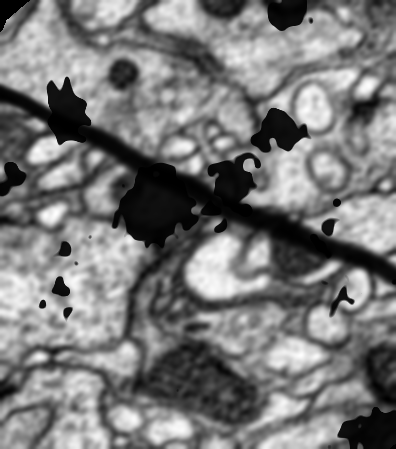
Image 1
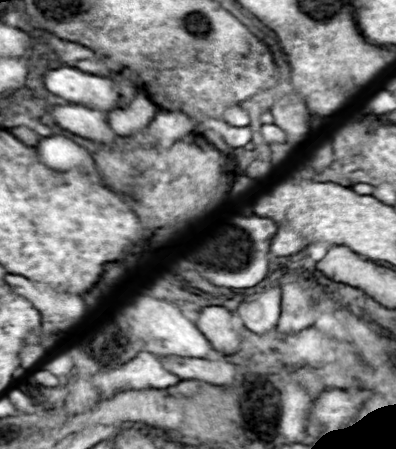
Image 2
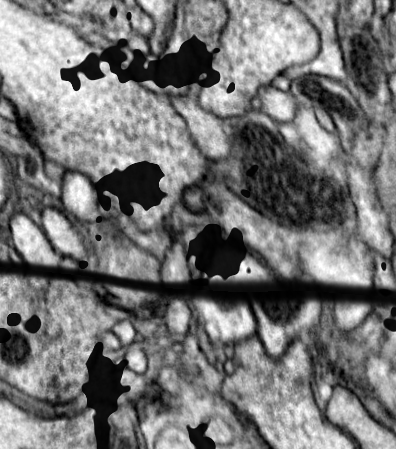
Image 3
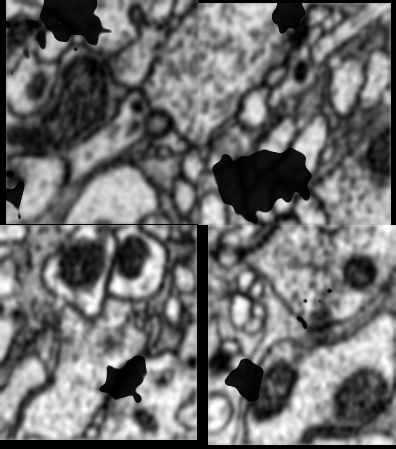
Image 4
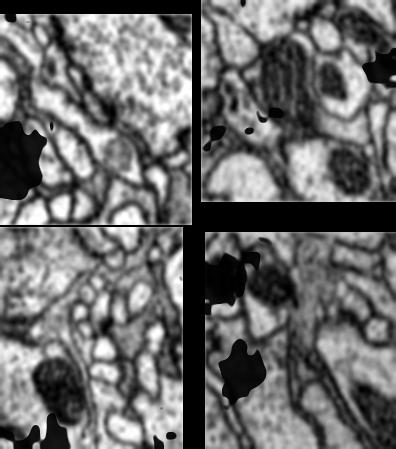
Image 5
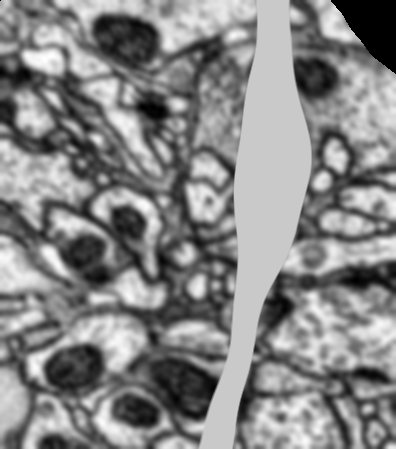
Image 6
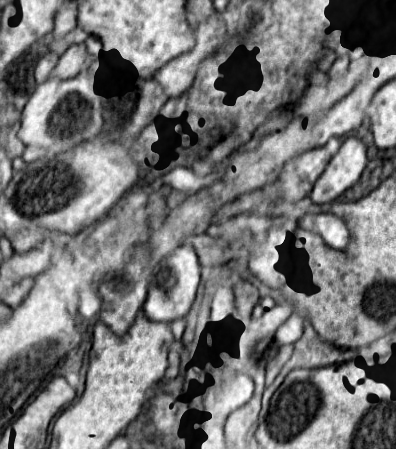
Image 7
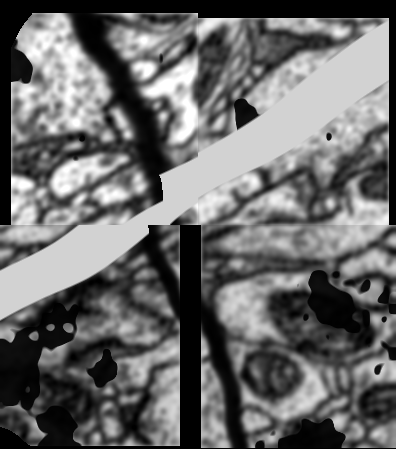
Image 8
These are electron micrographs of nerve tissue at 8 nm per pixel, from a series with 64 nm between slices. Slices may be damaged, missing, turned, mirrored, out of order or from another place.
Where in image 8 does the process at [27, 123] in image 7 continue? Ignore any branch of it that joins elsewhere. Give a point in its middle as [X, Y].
[277, 383]

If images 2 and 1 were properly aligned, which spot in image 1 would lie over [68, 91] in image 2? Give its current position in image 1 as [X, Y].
[46, 157]

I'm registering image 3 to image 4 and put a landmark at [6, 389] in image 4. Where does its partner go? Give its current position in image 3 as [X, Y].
[368, 420]

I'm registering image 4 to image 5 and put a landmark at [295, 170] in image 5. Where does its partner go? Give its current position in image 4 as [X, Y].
[67, 181]

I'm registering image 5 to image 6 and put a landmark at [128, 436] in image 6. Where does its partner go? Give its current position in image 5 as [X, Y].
[353, 74]

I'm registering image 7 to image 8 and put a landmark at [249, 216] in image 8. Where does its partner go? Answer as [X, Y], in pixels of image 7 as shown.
[142, 273]

